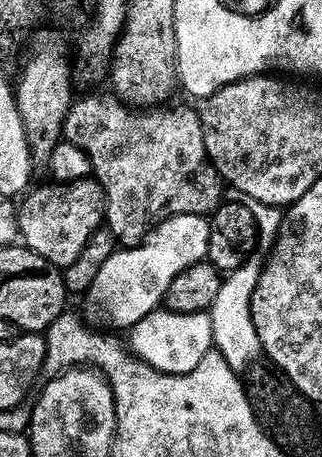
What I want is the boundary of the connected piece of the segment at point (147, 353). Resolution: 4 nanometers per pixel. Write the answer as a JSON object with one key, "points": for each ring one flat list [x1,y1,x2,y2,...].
{"points":[[166,309,150,311,141,321,130,328,131,343,129,347,143,362,158,371,180,375,189,373,207,351,212,350,213,329,211,316,207,311,197,313,177,313]]}

